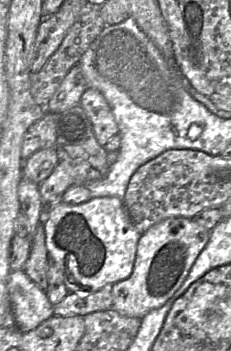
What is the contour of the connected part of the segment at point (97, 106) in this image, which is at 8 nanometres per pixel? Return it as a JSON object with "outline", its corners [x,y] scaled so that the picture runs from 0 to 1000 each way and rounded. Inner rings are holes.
{"outline":[[[377,251],[351,274],[342,302],[385,339],[416,399],[437,416],[455,416],[494,385],[511,382],[485,311],[424,256]]]}

